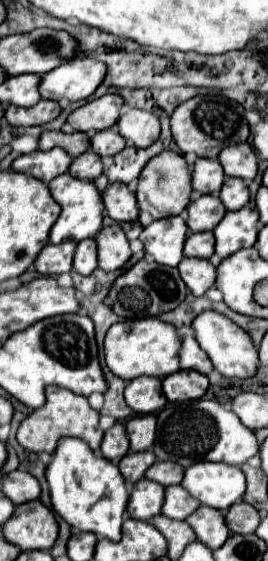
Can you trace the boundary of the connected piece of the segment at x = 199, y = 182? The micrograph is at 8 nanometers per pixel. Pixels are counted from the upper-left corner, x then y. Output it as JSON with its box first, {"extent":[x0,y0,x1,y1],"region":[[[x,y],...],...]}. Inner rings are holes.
{"extent":[192,158,226,194],"region":[[[198,158],[192,168],[192,188],[198,194],[216,194],[226,180],[222,164],[218,160]]]}

